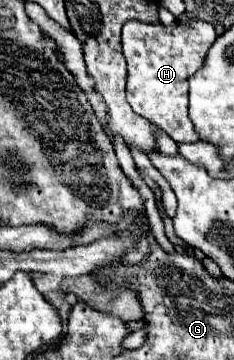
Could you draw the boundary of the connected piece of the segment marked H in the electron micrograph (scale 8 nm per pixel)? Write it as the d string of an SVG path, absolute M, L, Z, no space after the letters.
M131 19L123 25L123 55L127 59L127 101L133 111L147 121L155 123L163 131L167 131L177 143L195 143L199 141L199 133L195 131L189 115L187 115L187 79L203 67L209 47L215 43L215 29L211 23L203 19L187 19L175 21L165 27L161 23L143 23Z

